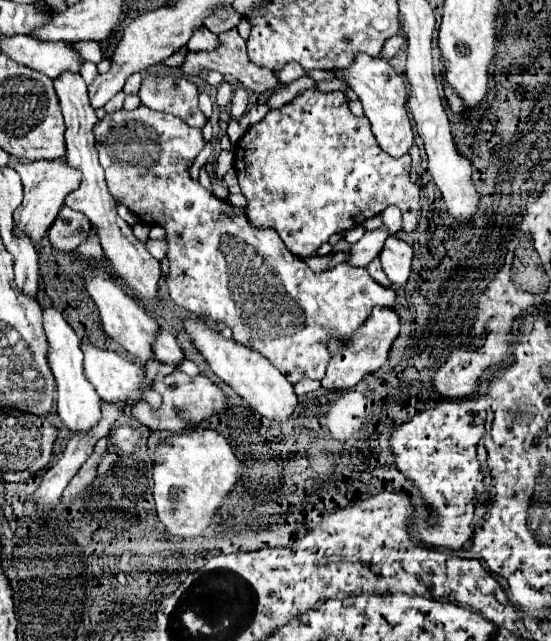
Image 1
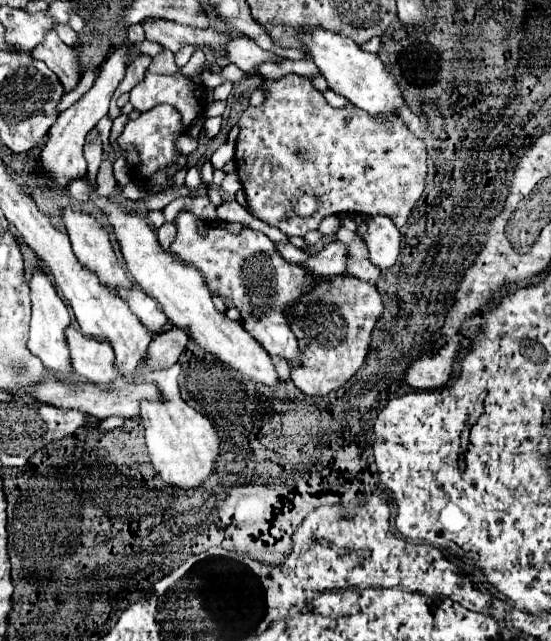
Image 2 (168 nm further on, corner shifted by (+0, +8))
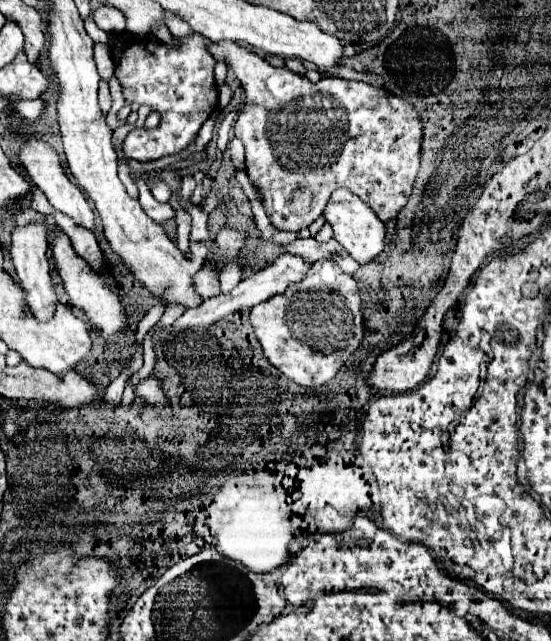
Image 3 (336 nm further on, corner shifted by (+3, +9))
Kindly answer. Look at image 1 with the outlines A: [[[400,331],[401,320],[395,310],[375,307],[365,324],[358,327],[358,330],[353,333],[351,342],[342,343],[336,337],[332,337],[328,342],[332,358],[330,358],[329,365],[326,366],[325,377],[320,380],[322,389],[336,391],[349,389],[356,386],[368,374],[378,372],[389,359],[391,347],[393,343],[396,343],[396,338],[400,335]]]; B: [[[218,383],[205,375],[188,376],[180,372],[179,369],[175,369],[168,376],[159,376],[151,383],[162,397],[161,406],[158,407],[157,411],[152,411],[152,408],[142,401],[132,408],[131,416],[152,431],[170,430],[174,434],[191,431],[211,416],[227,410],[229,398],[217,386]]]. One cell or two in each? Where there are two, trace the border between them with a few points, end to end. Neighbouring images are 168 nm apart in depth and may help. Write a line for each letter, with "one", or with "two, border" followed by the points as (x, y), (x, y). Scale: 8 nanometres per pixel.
A: one
B: one

